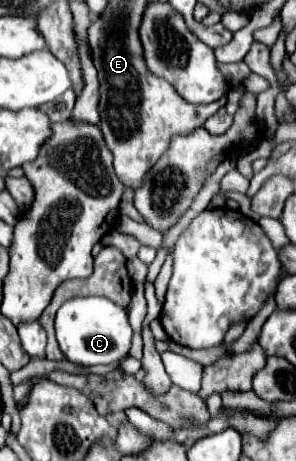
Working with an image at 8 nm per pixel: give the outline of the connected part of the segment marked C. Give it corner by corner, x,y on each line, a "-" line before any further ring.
74,297
66,301
54,319
56,339
64,357
76,365
112,365
128,355
132,345
132,327
126,309
112,305
106,297

